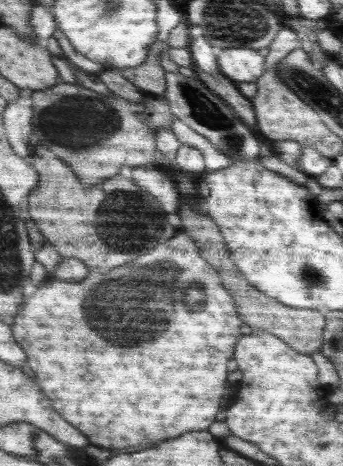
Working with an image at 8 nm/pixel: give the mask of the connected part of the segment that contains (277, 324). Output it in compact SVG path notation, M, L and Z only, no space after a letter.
M254 288L254 293L242 291L242 295L234 295L233 299L236 299L236 303L238 303L240 297L242 297L242 309L237 309L237 313L242 315L242 320L246 325L283 338L292 349L296 349L300 353L314 353L321 348L326 325L324 312L306 308L290 309L287 305L279 304L278 301L266 296L256 288Z

